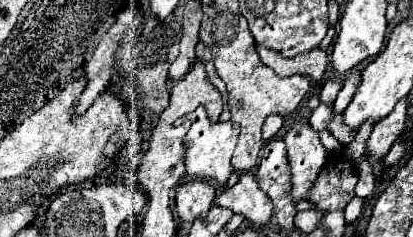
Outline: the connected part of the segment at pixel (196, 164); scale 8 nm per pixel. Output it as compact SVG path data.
M197 108L195 112L191 112L187 116L193 124L189 128L189 132L183 138L183 146L185 146L185 168L187 168L187 176L191 180L209 180L215 184L225 184L227 178L231 176L233 168L231 168L231 156L237 144L237 136L239 136L239 128L233 122L209 122L205 108Z

